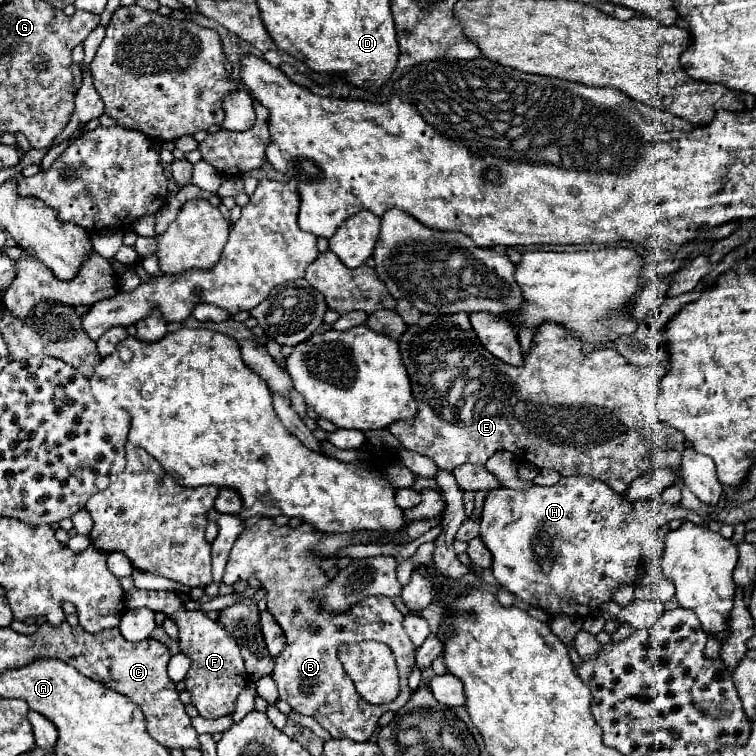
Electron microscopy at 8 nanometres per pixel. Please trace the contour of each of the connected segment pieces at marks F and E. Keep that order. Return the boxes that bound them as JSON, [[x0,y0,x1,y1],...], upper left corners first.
[[127,590,249,718],[389,312,689,494]]

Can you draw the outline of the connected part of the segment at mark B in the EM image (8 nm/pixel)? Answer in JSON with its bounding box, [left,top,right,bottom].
[223,518,415,742]

